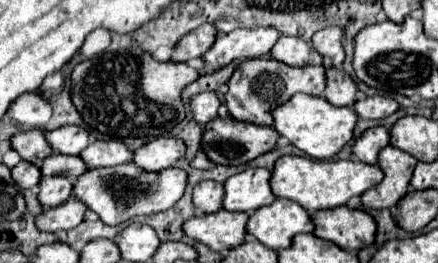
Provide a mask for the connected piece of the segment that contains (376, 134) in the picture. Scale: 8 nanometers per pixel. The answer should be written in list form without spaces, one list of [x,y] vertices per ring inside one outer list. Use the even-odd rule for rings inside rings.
[[[374,126],[362,132],[362,136],[354,142],[352,146],[352,154],[354,158],[358,158],[360,162],[366,164],[376,164],[376,156],[378,152],[388,146],[390,140],[390,132],[384,126]]]

